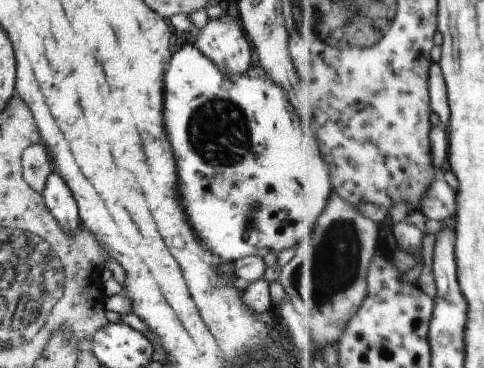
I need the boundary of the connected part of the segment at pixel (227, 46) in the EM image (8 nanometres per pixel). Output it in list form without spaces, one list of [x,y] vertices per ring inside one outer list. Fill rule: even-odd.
[[[230,16],[208,20],[192,42],[217,69],[230,77],[244,75],[250,66],[250,45]]]

